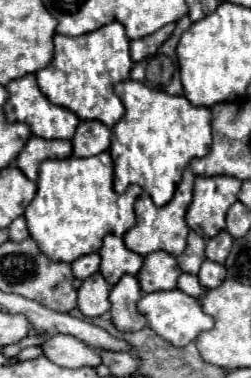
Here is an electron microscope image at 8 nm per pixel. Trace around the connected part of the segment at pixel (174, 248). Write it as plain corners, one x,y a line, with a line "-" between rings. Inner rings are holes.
186,167
182,181
180,181
180,185
178,185
178,189
176,189
176,193
168,205
156,207
152,203
152,199
146,193
142,193
134,205
136,225
124,235
126,247
138,255
148,255
154,251
166,251
170,255
180,255
186,247
186,235
190,231
186,225
186,209
192,201
192,185
194,185
194,173
190,167

